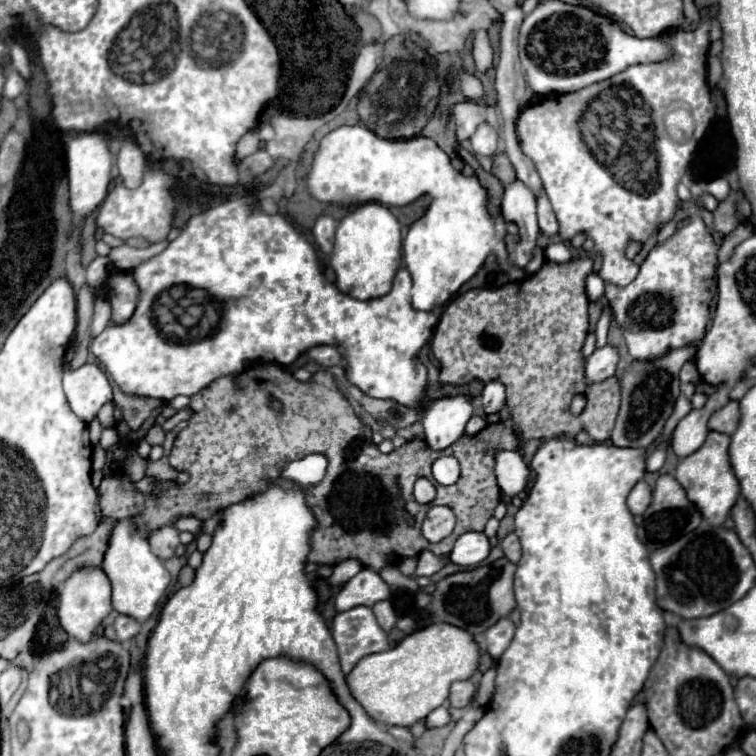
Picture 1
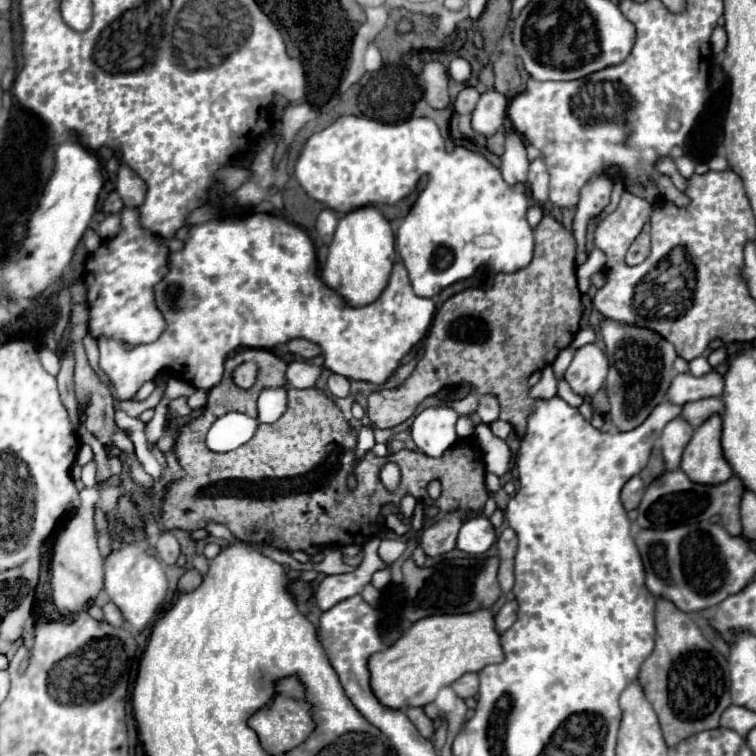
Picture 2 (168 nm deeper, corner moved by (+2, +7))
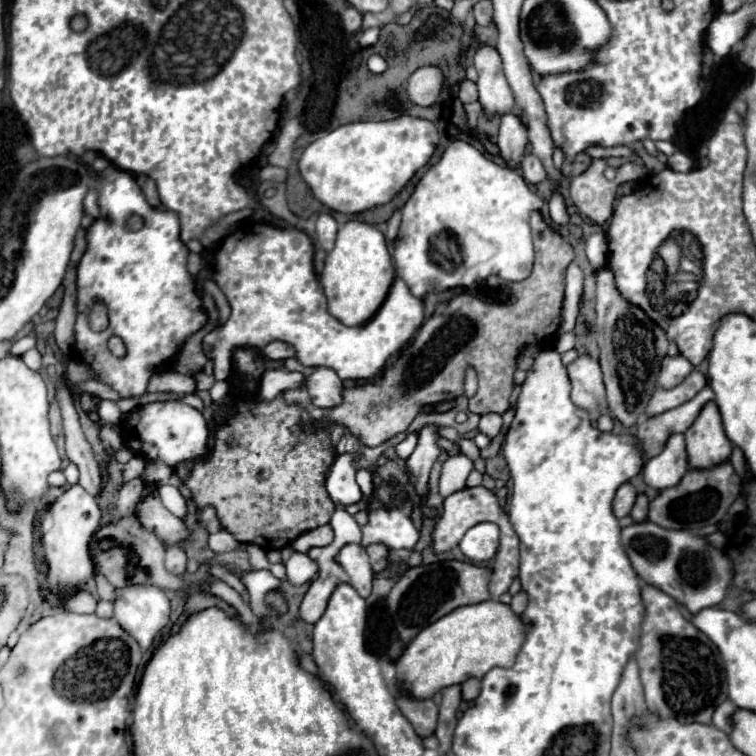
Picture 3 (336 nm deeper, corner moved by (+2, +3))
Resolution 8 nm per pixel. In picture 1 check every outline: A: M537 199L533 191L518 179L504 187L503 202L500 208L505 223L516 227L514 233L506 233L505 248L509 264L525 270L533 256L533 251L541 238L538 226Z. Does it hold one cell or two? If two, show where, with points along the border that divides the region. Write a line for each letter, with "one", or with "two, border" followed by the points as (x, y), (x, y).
A: one

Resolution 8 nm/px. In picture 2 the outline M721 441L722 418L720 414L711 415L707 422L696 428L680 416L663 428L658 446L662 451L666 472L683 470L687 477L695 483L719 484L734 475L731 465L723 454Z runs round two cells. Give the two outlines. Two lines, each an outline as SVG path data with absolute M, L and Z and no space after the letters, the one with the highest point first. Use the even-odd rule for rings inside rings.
M713 414L695 428L685 447L680 470L695 483L719 484L734 475L722 449L722 418Z
M681 416L673 419L663 428L658 446L662 451L666 472L680 470L685 447L694 431L695 428Z

